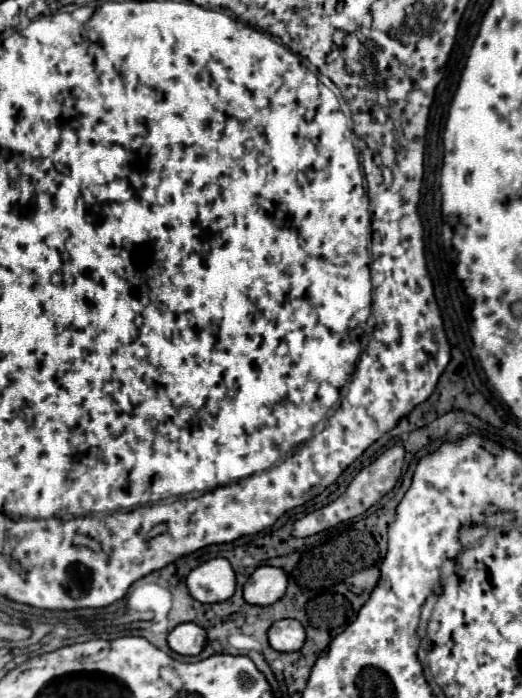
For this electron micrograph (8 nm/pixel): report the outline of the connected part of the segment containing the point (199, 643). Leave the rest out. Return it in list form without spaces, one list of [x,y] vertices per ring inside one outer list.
[[[180,623],[168,633],[168,645],[178,655],[198,655],[206,643],[206,631],[196,623]]]

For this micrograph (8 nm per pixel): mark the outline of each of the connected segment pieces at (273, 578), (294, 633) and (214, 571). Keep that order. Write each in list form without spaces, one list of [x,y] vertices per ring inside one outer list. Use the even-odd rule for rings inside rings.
[[[262,565],[258,567],[242,587],[244,601],[250,605],[270,605],[284,595],[288,579],[282,569]]]
[[[280,619],[268,629],[268,643],[276,651],[296,651],[304,643],[304,627],[292,619]]]
[[[224,557],[204,561],[186,577],[190,595],[200,603],[218,603],[232,597],[236,589],[236,573]]]

